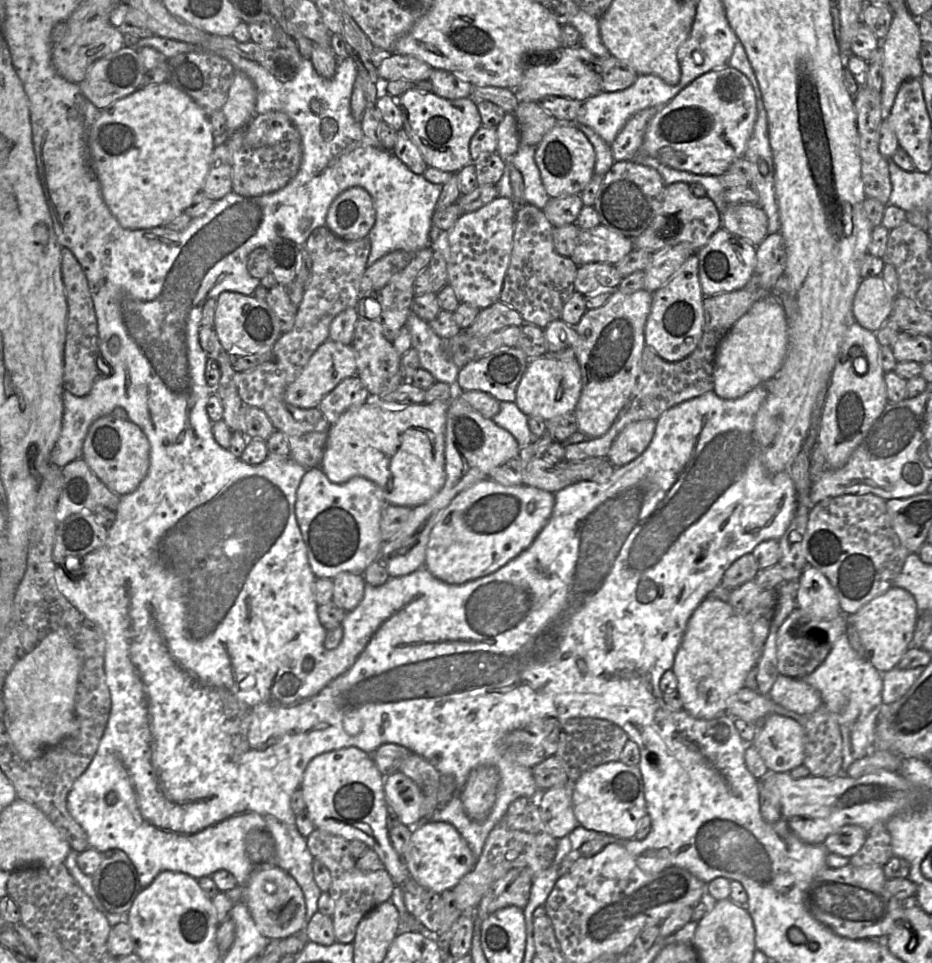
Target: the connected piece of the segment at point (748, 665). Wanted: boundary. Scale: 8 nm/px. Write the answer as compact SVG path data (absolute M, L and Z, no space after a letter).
M707 597L689 619L671 669L677 679L677 691L683 710L695 718L705 720L725 714L728 699L744 687L745 680L758 662L760 654L754 647L752 629L746 615L737 613L728 602Z

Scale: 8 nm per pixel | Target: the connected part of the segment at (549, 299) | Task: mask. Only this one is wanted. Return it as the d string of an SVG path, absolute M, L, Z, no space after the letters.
M530 203L517 209L511 258L499 299L518 311L524 323L542 329L561 318L565 303L576 291L575 278L579 267L570 257L556 252L554 228L542 209Z

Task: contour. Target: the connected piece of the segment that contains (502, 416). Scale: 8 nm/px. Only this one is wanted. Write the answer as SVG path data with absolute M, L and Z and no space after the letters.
M500 402L499 412L492 420L515 438L520 450L536 441L528 427L528 417L517 407L515 402Z

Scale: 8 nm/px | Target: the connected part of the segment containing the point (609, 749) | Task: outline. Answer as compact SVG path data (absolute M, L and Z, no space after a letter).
M571 718L559 720L561 732L558 750L555 755L560 757L566 766L570 782L577 781L586 771L612 761L618 761L629 737L618 725L597 718Z

